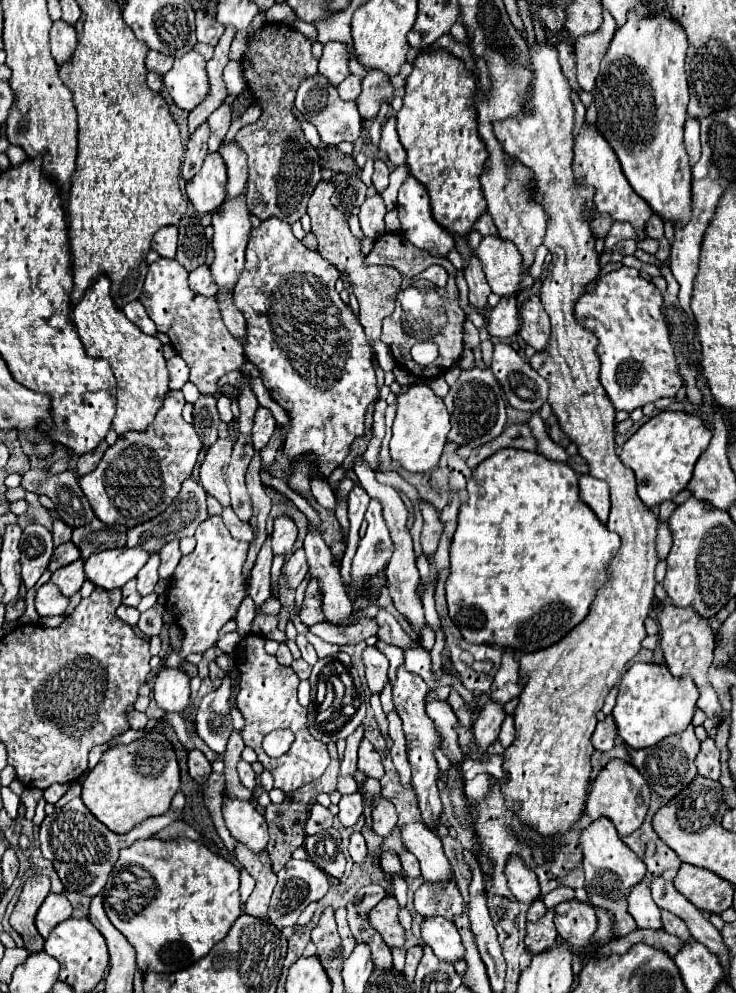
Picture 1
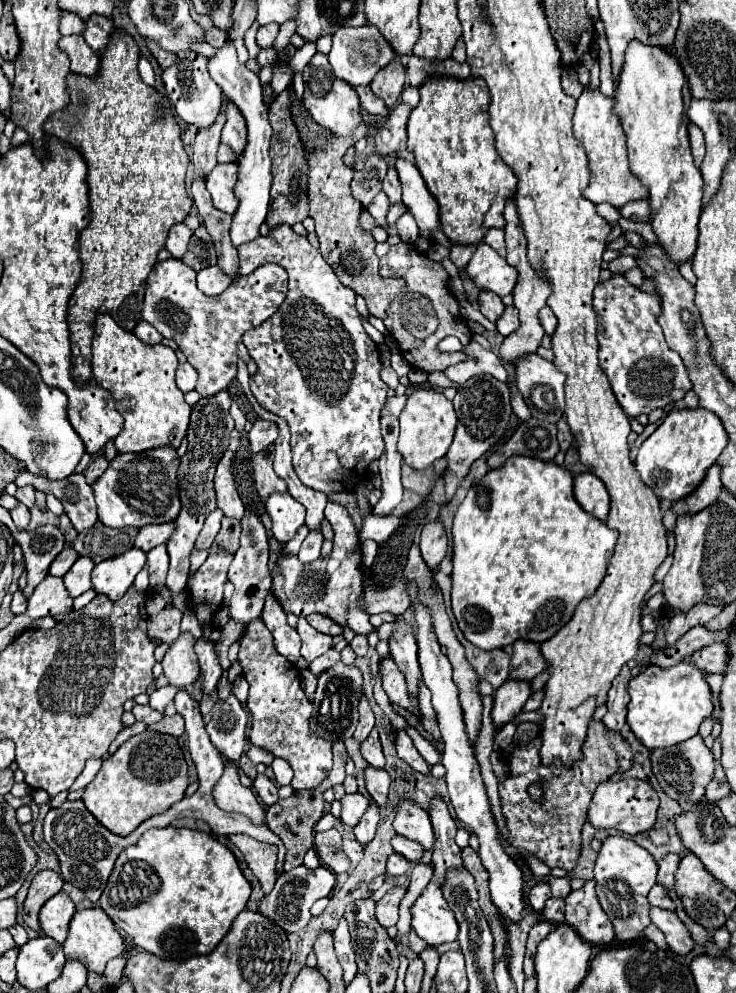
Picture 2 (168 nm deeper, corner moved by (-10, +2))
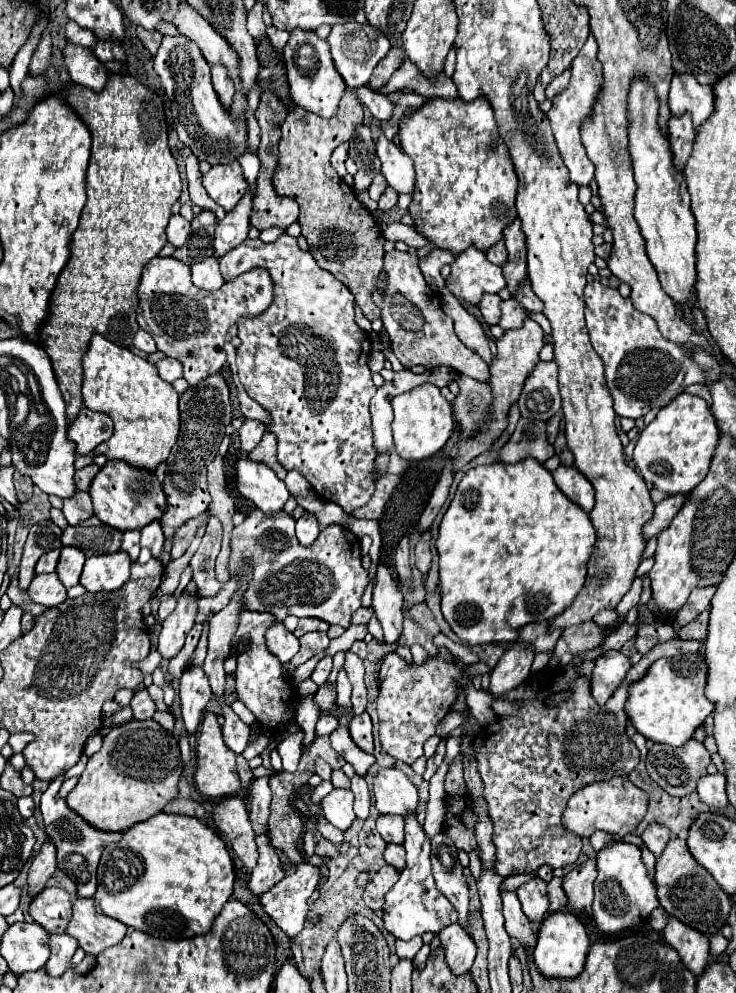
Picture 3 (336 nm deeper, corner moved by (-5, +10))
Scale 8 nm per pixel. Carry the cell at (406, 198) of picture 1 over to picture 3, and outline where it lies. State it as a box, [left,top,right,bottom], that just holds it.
[375,133,415,193]

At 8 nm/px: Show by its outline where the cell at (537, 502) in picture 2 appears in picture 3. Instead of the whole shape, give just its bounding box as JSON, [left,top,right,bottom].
[435,457,595,645]

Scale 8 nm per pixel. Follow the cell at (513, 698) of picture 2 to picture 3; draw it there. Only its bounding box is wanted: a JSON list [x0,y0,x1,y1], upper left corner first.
[491,643,535,697]

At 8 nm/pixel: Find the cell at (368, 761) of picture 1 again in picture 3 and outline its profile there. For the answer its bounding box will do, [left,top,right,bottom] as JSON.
[349,713,373,753]

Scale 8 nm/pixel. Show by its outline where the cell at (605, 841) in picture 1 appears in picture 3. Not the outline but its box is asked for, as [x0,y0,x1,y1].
[593,843,659,933]

